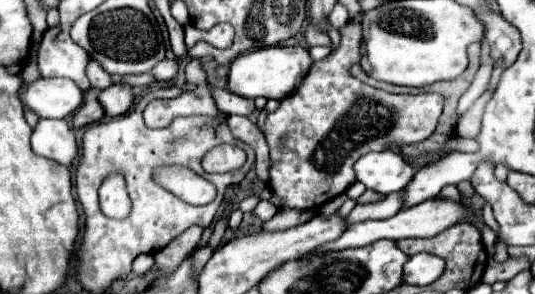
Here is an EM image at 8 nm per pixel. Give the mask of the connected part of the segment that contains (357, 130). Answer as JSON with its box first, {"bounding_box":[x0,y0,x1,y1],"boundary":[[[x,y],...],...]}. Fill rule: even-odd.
{"bounding_box":[265,24,443,210],"boundary":[[[347,24],[341,30],[341,44],[327,58],[313,62],[311,70],[303,78],[301,86],[281,100],[281,106],[267,114],[265,122],[265,138],[271,148],[271,168],[269,182],[271,190],[281,198],[281,208],[293,210],[311,210],[319,208],[339,194],[343,194],[353,184],[353,164],[373,150],[385,150],[387,144],[413,144],[421,142],[435,132],[437,120],[443,112],[443,96],[441,94],[389,94],[385,90],[371,88],[361,80],[349,74],[349,66],[359,62],[359,42],[361,42],[361,26]]]}

